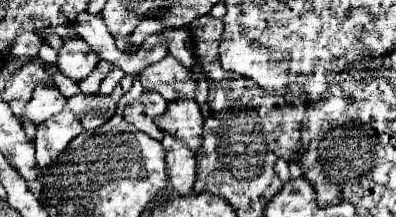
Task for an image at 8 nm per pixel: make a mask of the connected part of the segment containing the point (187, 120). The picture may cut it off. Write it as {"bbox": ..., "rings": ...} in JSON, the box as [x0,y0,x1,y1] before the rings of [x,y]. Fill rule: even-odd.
{"bbox":[155,98,203,152],"rings":[[[177,98],[167,104],[167,110],[155,118],[157,128],[165,130],[181,140],[187,142],[187,146],[197,152],[201,146],[201,130],[203,130],[203,114],[195,100],[189,98]]]}

